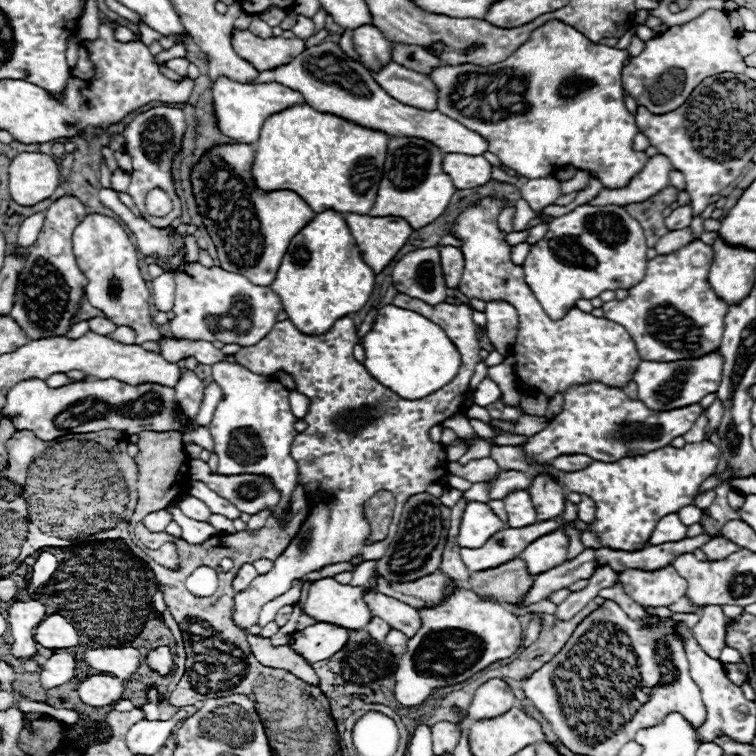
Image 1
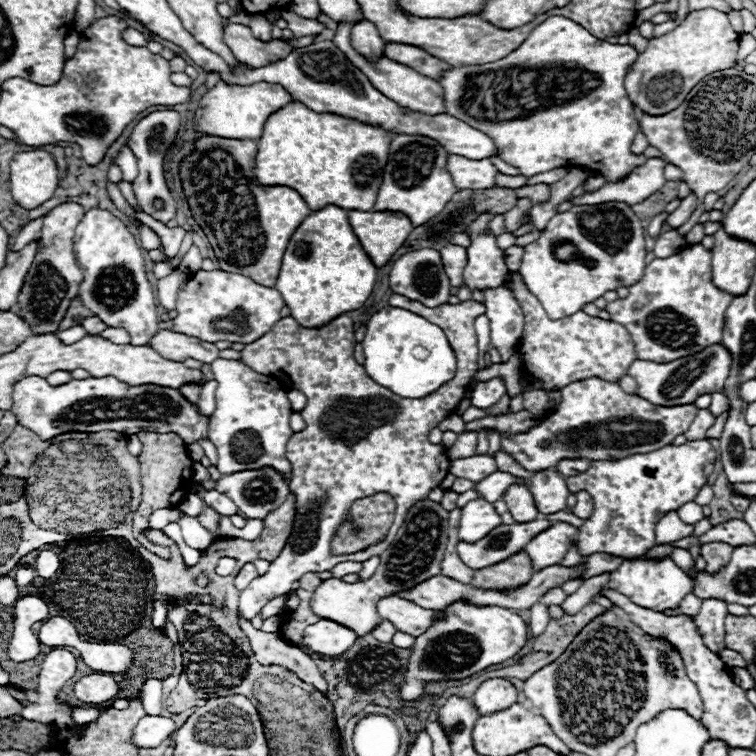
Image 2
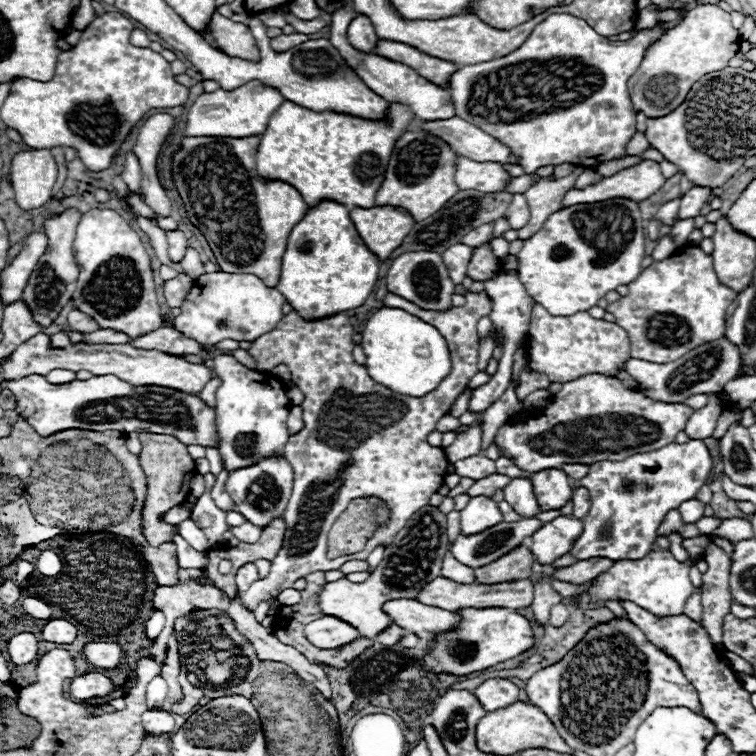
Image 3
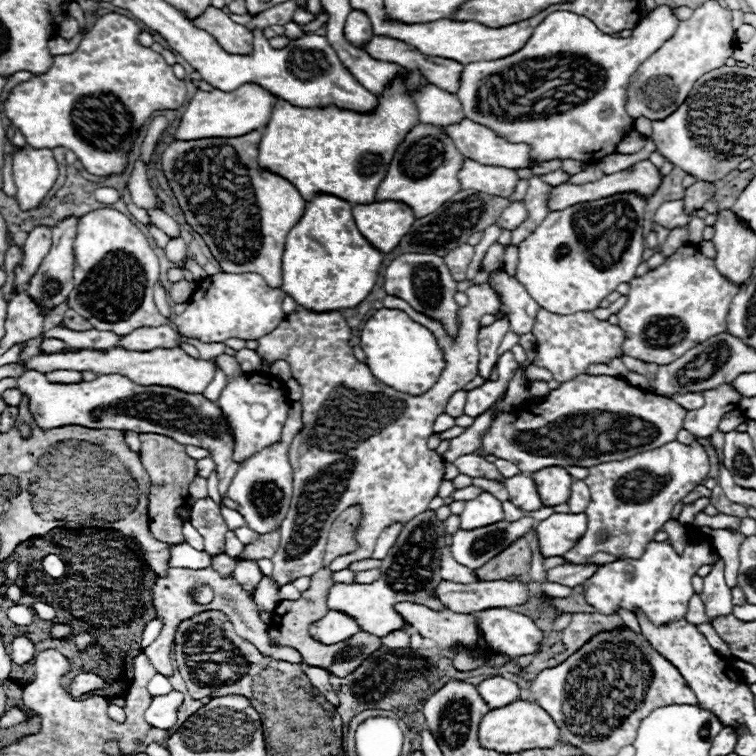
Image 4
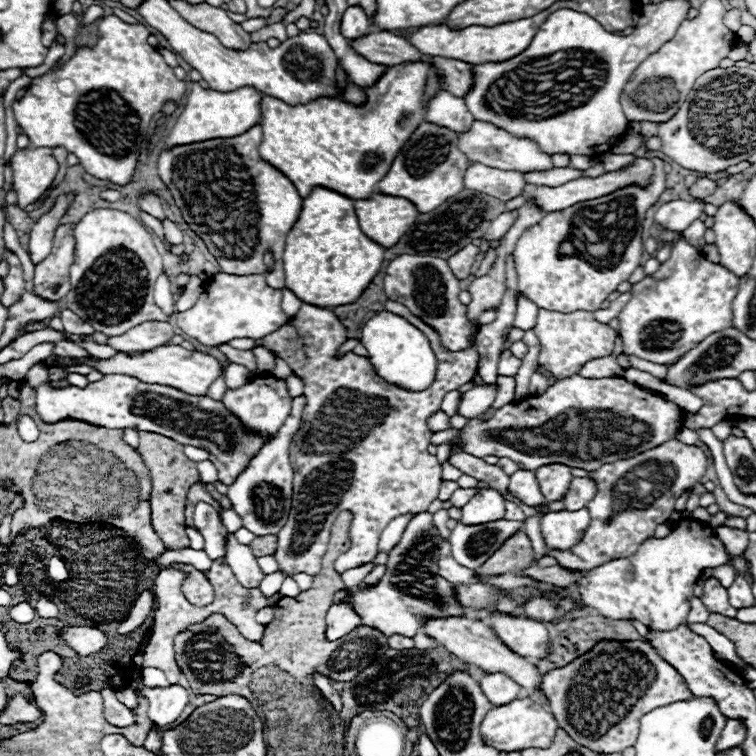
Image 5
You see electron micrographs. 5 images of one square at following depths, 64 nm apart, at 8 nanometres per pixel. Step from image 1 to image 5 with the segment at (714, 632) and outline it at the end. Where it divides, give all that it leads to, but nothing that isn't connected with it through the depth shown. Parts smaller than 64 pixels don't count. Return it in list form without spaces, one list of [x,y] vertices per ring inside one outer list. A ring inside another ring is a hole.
[[[714,576],[704,580],[702,602],[714,614],[730,614],[732,618],[736,618],[736,608],[730,606],[730,602],[728,602],[728,590],[722,588],[722,584]]]

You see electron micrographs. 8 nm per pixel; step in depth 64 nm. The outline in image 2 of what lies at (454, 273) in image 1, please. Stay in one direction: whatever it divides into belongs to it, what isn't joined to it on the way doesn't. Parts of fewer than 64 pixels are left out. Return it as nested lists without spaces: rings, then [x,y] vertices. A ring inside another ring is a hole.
[[[448,244],[442,248],[442,264],[446,268],[446,276],[450,280],[450,286],[462,286],[462,272],[466,266],[466,250],[462,246]]]

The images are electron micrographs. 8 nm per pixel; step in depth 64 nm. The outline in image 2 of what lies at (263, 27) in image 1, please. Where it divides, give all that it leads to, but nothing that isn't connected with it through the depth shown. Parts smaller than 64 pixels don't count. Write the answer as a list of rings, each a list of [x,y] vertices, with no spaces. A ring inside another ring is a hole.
[[[261,16],[252,17],[249,28],[251,28],[251,31],[256,38],[262,38],[262,40],[271,40],[272,38],[272,26]]]

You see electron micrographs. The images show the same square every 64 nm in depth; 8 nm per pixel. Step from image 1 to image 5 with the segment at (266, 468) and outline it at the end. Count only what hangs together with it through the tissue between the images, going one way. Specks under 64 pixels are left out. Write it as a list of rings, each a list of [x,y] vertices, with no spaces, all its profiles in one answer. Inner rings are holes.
[[[256,376],[254,380],[248,380],[240,388],[234,388],[234,390],[228,388],[222,398],[222,404],[242,422],[242,426],[248,432],[260,434],[264,438],[274,438],[290,414],[292,398],[288,394],[284,380],[278,380],[276,376]]]

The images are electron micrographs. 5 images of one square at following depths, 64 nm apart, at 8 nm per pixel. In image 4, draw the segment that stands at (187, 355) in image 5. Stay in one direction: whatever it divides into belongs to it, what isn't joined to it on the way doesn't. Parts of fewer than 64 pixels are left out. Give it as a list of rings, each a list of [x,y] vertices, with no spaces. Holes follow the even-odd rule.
[[[32,338],[24,344],[24,350],[18,356],[18,362],[24,364],[26,370],[38,370],[42,374],[52,372],[52,370],[90,370],[94,374],[120,374],[130,378],[136,384],[142,386],[168,386],[168,388],[176,388],[182,390],[186,394],[202,394],[204,388],[212,382],[216,366],[210,360],[196,360],[190,358],[182,348],[174,348],[174,350],[166,350],[166,348],[156,348],[156,350],[148,350],[148,352],[140,352],[140,350],[126,350],[122,346],[114,346],[104,350],[90,350],[90,348],[80,348],[76,352],[54,352],[54,354],[44,354],[40,350],[42,338]]]

